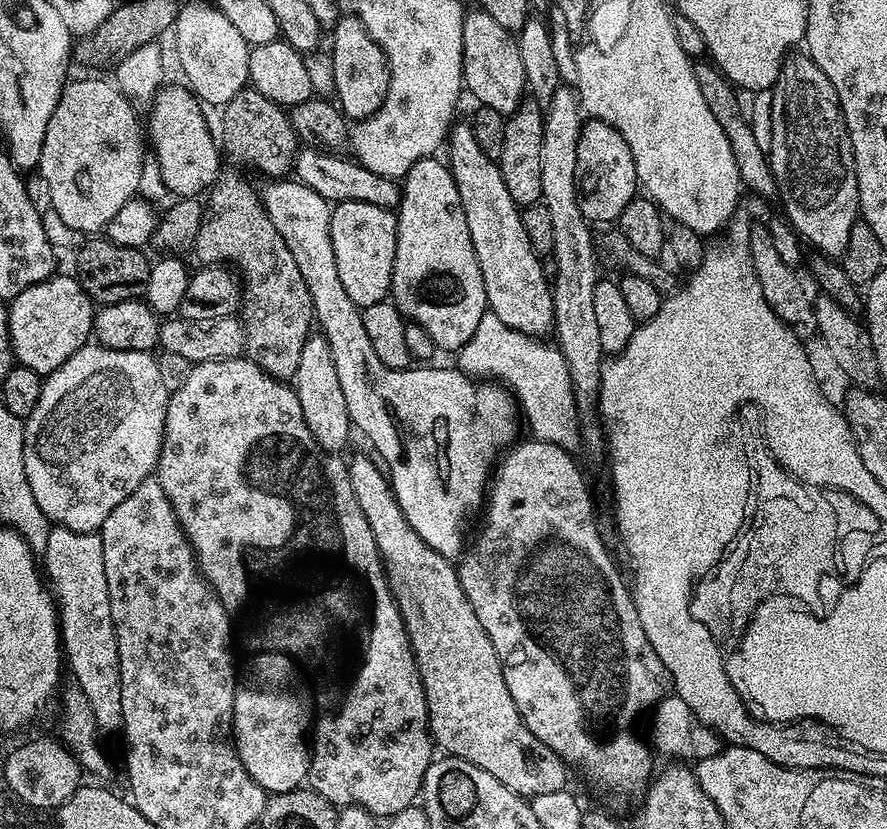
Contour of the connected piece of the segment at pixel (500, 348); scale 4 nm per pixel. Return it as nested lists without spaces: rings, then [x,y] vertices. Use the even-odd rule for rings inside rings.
[[[486,311],[478,330],[470,337],[470,342],[458,350],[458,367],[461,372],[473,378],[495,378],[510,389],[522,411],[523,419],[533,437],[549,440],[569,450],[579,449],[582,432],[578,427],[576,399],[572,393],[572,379],[563,354],[555,343],[549,344],[535,336],[527,336],[502,322],[498,314]]]

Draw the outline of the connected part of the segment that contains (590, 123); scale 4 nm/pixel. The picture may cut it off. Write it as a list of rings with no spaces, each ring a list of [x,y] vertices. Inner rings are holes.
[[[589,119],[581,127],[578,138],[578,162],[576,179],[580,209],[584,217],[593,225],[608,224],[619,221],[622,210],[632,201],[638,192],[638,181],[634,170],[634,154],[626,146],[626,138],[601,120]]]

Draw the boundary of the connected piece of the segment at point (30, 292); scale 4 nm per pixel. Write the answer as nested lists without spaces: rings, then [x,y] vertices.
[[[54,274],[48,280],[38,282],[22,294],[18,294],[8,304],[8,325],[10,326],[10,342],[15,363],[22,368],[29,368],[41,374],[47,374],[58,370],[70,354],[74,354],[82,345],[89,343],[94,332],[97,309],[94,302],[86,294],[86,290],[80,285],[75,275],[60,276]]]

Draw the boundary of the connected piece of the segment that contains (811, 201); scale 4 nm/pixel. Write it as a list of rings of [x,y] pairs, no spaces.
[[[789,54],[784,57],[780,65],[780,73],[776,79],[776,83],[771,87],[773,94],[773,142],[770,151],[770,163],[778,185],[778,200],[784,203],[782,212],[788,223],[796,229],[796,235],[800,237],[801,241],[803,241],[809,249],[811,249],[810,247],[816,248],[812,250],[815,250],[821,256],[840,258],[843,257],[844,251],[848,248],[851,228],[856,221],[858,221],[858,217],[860,216],[860,195],[858,194],[858,178],[856,177],[856,167],[854,166],[854,150],[850,146],[848,127],[846,126],[844,115],[840,109],[838,94],[830,82],[830,78],[826,78],[826,74],[822,74],[822,70],[814,63],[811,56],[807,54],[801,54],[801,56],[795,55],[796,54]]]

